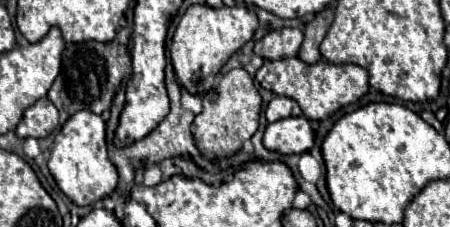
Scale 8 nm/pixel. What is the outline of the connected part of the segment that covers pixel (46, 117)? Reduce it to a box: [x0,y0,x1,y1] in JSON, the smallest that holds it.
[16,97,58,139]

